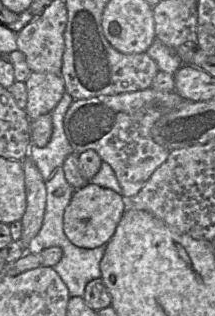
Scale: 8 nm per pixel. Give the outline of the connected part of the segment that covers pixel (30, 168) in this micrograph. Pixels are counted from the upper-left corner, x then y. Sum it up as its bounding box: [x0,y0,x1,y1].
[20,159,46,249]

